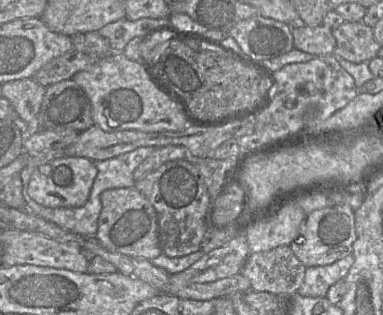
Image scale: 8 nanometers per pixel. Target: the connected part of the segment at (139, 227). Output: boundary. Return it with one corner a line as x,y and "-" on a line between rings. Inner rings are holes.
134,187
108,189
100,195
102,210
98,218
96,239
106,249
130,257
152,260
162,254
158,239
157,213

